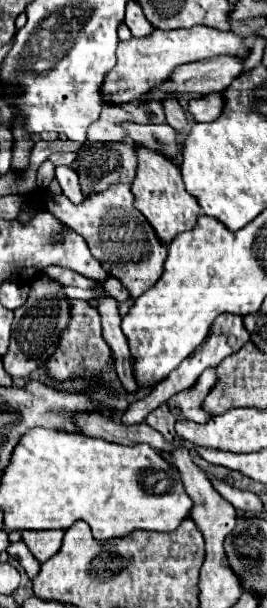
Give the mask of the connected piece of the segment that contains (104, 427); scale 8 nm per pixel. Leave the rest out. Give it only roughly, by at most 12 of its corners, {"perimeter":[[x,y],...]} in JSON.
{"perimeter":[[79,412],[75,424],[85,436],[127,444],[145,442],[159,452],[177,446],[141,422],[123,426],[101,414]]}

